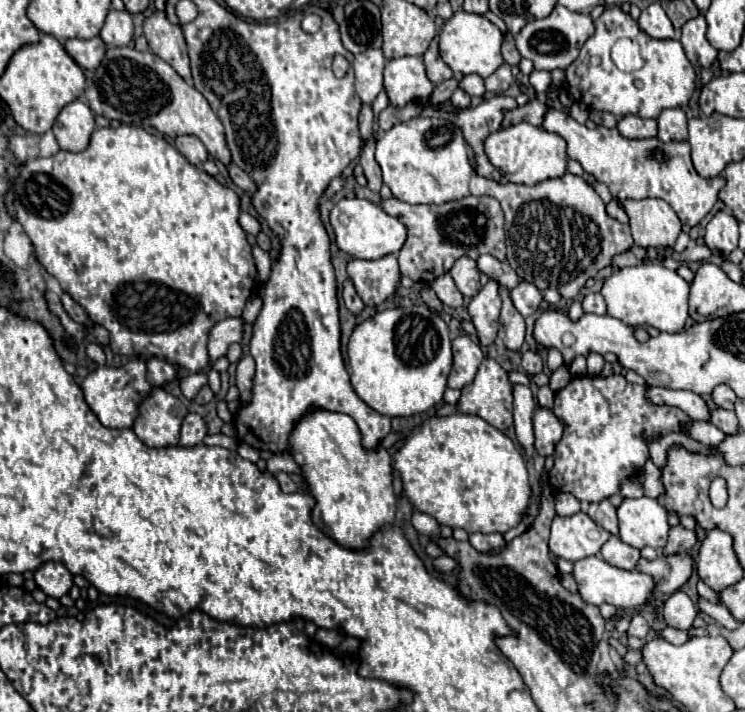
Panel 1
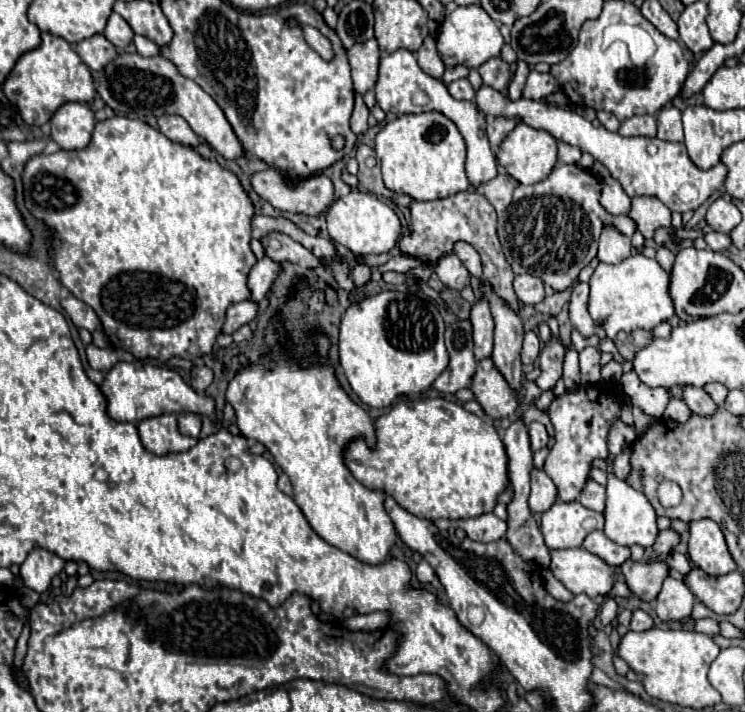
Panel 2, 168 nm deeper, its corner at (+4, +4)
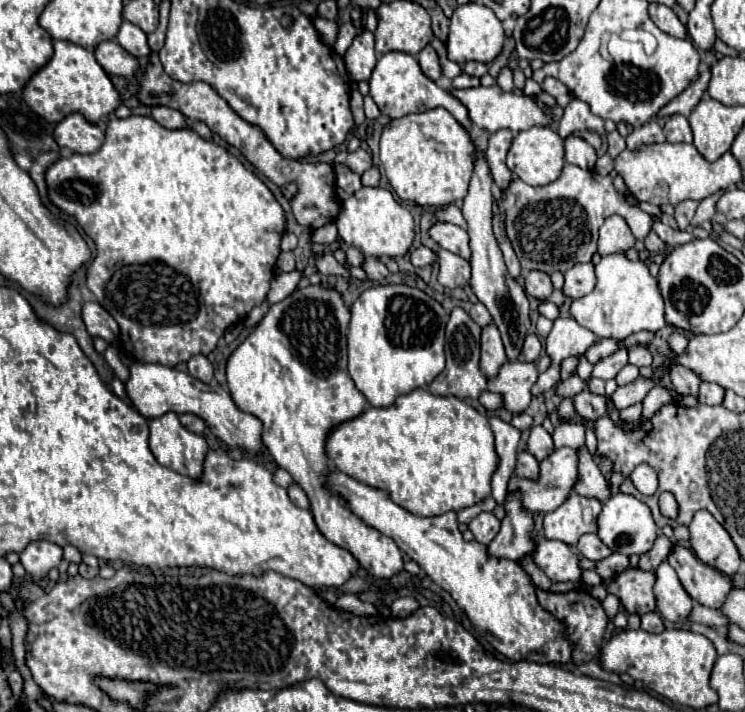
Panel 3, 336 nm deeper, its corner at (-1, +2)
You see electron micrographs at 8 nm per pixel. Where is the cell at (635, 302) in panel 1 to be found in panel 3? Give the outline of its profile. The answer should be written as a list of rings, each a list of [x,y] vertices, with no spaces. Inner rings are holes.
[[[611,254],[601,258],[601,262],[595,266],[595,272],[597,284],[593,292],[573,300],[571,304],[571,314],[581,326],[589,328],[601,338],[613,340],[627,338],[629,334],[641,330],[657,332],[665,326],[665,304],[659,290],[659,282],[651,276],[649,266],[645,262],[633,262],[625,254]]]

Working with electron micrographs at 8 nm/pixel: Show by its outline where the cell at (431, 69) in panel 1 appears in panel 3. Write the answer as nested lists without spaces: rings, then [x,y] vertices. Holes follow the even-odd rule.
[[[431,44],[425,46],[425,48],[419,52],[417,60],[419,60],[421,70],[423,70],[423,74],[425,74],[427,78],[431,78],[431,80],[439,80],[439,78],[443,76],[443,72],[441,72],[441,64],[439,64],[439,56],[437,56],[437,52],[433,50]]]

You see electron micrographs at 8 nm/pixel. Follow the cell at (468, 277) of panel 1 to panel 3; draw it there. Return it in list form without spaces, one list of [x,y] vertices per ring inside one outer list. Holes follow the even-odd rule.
[[[439,250],[439,284],[447,288],[465,286],[471,278],[471,266],[467,260],[459,258],[457,254],[451,254],[449,250]]]

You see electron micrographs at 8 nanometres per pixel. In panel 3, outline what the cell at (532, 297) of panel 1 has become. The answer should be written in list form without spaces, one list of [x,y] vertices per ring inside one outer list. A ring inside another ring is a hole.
[[[537,270],[535,272],[525,272],[525,292],[539,302],[547,300],[553,292],[549,276],[543,274],[543,272],[537,272]]]

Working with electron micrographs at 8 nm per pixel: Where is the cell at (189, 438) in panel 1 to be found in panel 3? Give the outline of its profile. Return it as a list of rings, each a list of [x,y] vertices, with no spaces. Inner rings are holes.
[[[181,414],[179,420],[181,420],[181,424],[183,424],[189,432],[203,434],[203,430],[205,430],[205,422],[203,422],[199,416],[193,416],[193,414]]]

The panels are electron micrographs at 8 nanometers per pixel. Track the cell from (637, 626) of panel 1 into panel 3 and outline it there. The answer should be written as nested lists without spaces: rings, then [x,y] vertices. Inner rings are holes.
[[[647,612],[641,616],[641,628],[647,630],[647,632],[663,632],[665,630],[665,624],[663,624],[663,618],[659,612]]]

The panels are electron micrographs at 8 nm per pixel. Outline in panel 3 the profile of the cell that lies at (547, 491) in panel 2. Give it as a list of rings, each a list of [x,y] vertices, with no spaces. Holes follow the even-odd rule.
[[[521,452],[521,454],[517,456],[515,474],[517,474],[519,478],[527,478],[527,480],[537,482],[537,480],[539,480],[539,462],[537,462],[537,458],[531,456],[529,452]]]

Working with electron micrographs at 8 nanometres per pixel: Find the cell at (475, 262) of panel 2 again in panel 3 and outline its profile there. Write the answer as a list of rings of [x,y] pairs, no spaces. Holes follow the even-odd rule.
[[[437,222],[431,230],[429,230],[431,238],[445,250],[471,260],[471,248],[469,248],[469,236],[463,228],[455,226],[455,224],[445,224],[445,222]]]

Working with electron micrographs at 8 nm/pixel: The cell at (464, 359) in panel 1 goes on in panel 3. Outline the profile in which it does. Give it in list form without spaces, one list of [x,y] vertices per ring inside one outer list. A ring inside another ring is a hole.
[[[455,308],[451,312],[451,318],[447,322],[447,342],[445,342],[447,366],[429,384],[431,394],[455,396],[455,398],[477,398],[487,388],[487,376],[479,368],[479,334],[481,334],[481,326],[477,326],[465,310]]]

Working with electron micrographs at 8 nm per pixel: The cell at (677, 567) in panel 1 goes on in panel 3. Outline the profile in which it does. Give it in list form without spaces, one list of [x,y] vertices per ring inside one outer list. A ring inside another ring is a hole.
[[[627,568],[607,584],[607,592],[619,596],[629,614],[647,614],[655,610],[653,596],[655,574],[639,568]]]

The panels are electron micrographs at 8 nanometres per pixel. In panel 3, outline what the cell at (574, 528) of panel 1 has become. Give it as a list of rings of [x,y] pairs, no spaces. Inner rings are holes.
[[[571,494],[567,502],[563,502],[557,510],[545,514],[543,518],[543,534],[549,540],[561,540],[569,546],[575,546],[579,538],[587,532],[597,530],[597,516],[601,514],[601,502],[593,498],[579,498],[579,494]],[[583,506],[591,506],[591,522],[583,518]]]

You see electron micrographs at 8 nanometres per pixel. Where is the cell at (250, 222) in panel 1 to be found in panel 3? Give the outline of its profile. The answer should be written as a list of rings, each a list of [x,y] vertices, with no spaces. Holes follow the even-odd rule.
[[[327,224],[327,226],[323,226],[323,228],[319,228],[319,230],[315,230],[315,242],[319,242],[319,244],[331,244],[331,242],[335,242],[335,238],[337,238],[337,228],[335,228],[335,224]]]

